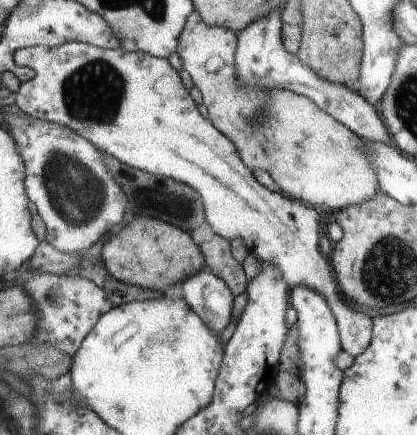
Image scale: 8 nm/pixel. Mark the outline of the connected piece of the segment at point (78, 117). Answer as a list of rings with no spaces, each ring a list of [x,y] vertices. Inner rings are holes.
[[[83,42],[66,43],[64,46],[48,48],[35,46],[25,48],[16,55],[17,63],[38,71],[34,80],[23,82],[18,93],[17,104],[25,114],[49,120],[85,136],[105,153],[143,171],[178,179],[192,185],[206,201],[208,223],[219,235],[232,239],[241,237],[247,241],[249,251],[265,261],[281,266],[291,291],[305,286],[320,291],[333,307],[341,336],[341,347],[353,357],[364,353],[371,339],[371,319],[361,310],[351,309],[343,295],[337,293],[335,279],[327,259],[321,255],[321,233],[319,233],[319,211],[285,193],[277,193],[264,187],[255,178],[252,167],[241,157],[237,144],[201,113],[195,99],[185,87],[178,69],[169,58],[121,48],[110,50]]]

